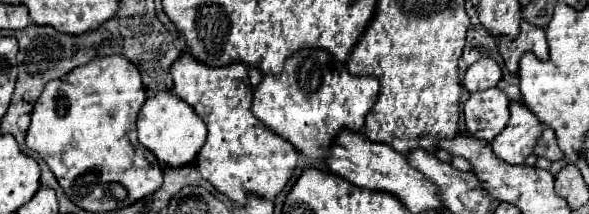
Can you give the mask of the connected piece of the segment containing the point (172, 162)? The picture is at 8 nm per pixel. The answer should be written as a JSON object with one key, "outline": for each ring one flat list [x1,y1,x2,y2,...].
{"outline":[[161,91,161,93,149,97,145,101,143,109,139,111,137,135,139,135,139,143,143,147,147,147,161,165,179,169,179,167,191,165,195,161,197,153,201,151,201,147,207,139,207,129,205,129,203,121,199,117,195,117,193,109,185,101,179,101,179,97,175,97,173,91]]}

